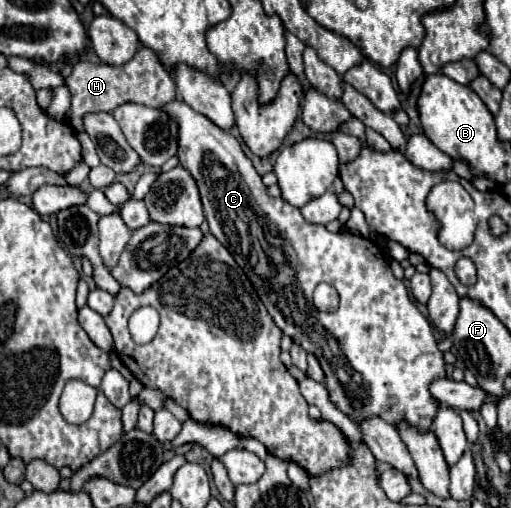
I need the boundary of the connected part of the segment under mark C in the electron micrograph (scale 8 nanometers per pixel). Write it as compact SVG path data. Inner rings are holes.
M175 99L161 107L179 125L179 165L191 173L197 181L205 219L209 221L211 233L235 255L235 261L251 279L259 299L267 307L277 327L289 335L305 351L313 353L325 375L329 399L347 415L379 415L389 423L407 419L421 431L427 431L437 405L427 395L427 379L445 377L443 353L433 337L433 327L409 299L403 281L395 279L381 247L351 231L331 233L323 225L307 223L297 207L283 203L283 199L271 199L265 185L243 153L239 141L225 129L211 123L205 115L195 113L187 103ZM317 283L329 283L337 289L341 303L333 313L323 313L313 305L313 289Z

